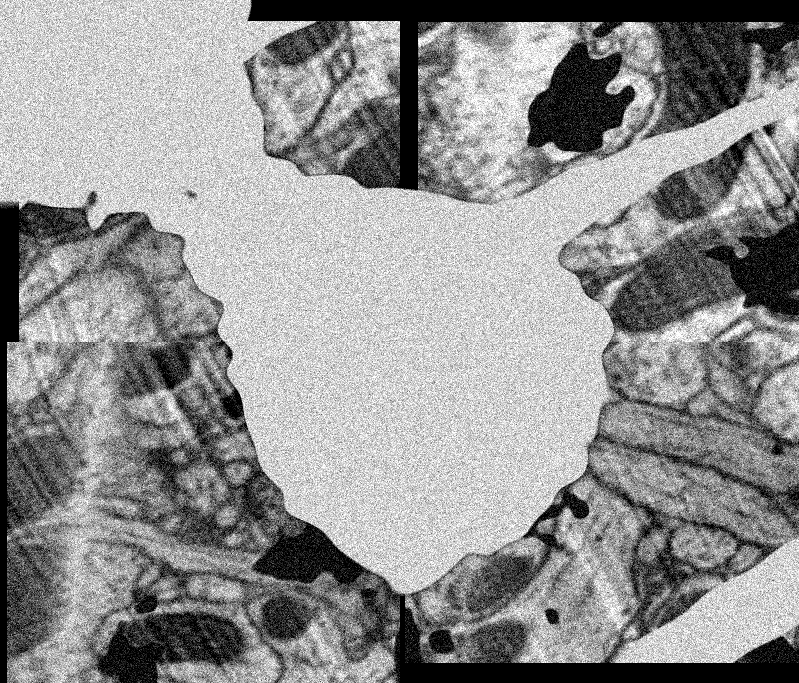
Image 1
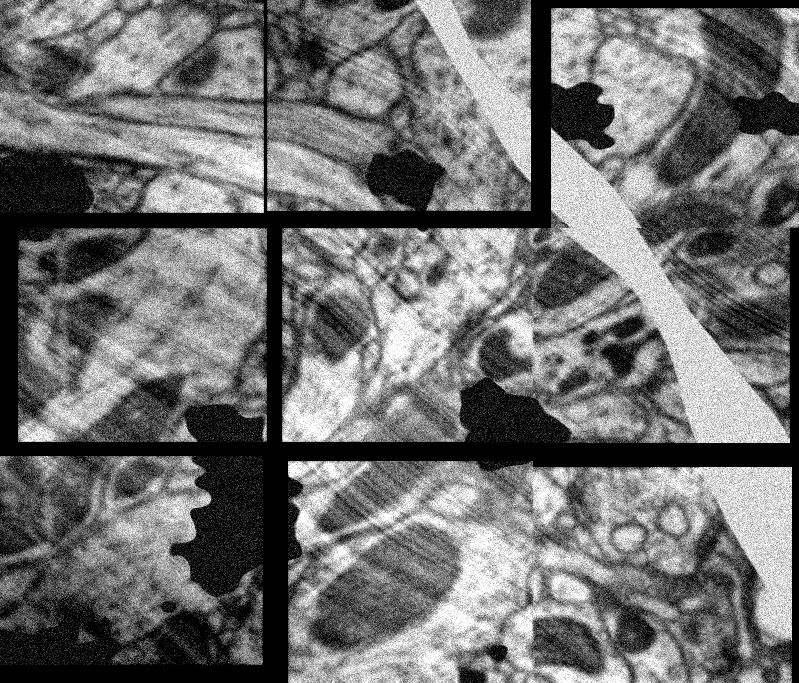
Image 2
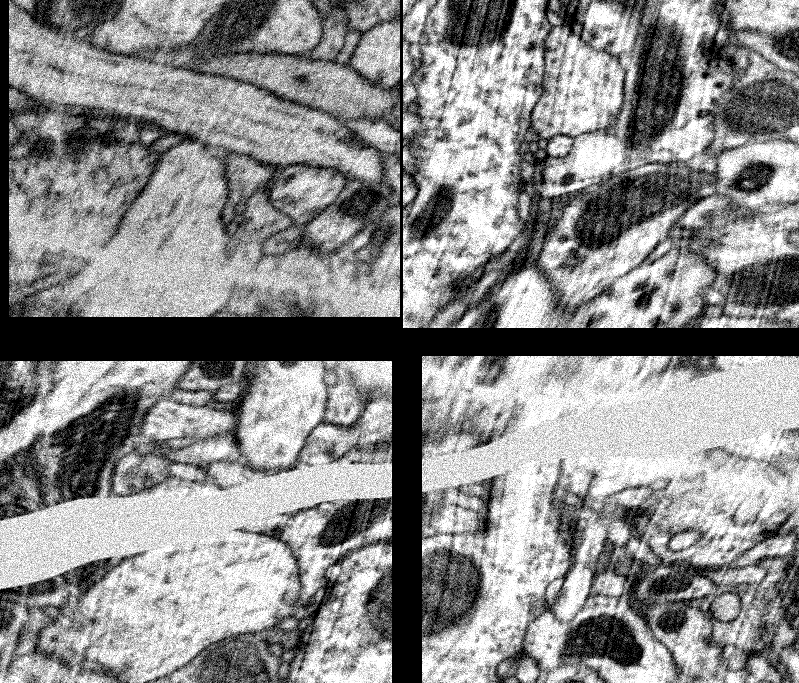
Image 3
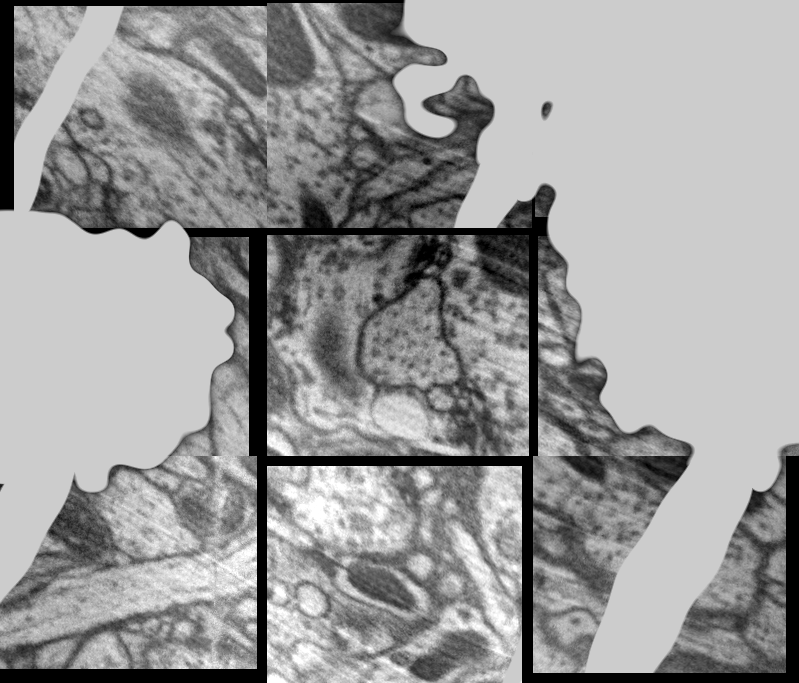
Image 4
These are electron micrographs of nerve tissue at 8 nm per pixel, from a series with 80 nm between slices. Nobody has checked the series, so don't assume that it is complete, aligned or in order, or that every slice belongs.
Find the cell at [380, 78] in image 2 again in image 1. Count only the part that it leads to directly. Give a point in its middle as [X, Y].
[797, 405]

